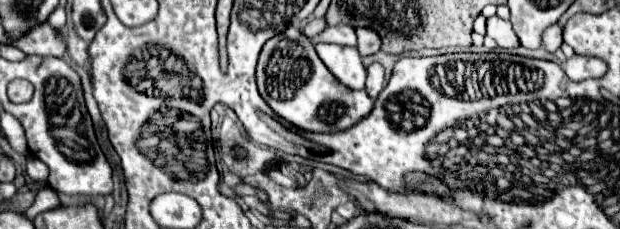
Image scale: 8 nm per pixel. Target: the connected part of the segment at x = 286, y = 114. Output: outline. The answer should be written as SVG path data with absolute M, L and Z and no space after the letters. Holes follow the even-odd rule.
M287 26L285 32L277 34L269 42L265 42L265 46L259 54L259 64L257 64L257 86L259 86L259 94L273 108L275 114L279 114L291 126L295 126L299 130L307 130L307 132L339 132L339 130L351 128L363 116L367 116L373 108L373 100L369 102L369 96L365 90L349 90L341 82L337 82L337 78L327 70L327 66L317 56L313 42L309 38L305 38L305 34L301 30L297 30L295 26ZM291 38L295 38L295 42L299 42L307 48L307 78L299 78L299 70L305 70L303 68L305 62L299 66L299 60L293 62L293 66L297 66L297 76L285 76L283 80L269 78L267 64L269 64L271 54L277 50L279 42L291 40ZM291 88L295 88L295 90L291 92ZM341 106L345 110L343 114L341 114Z

